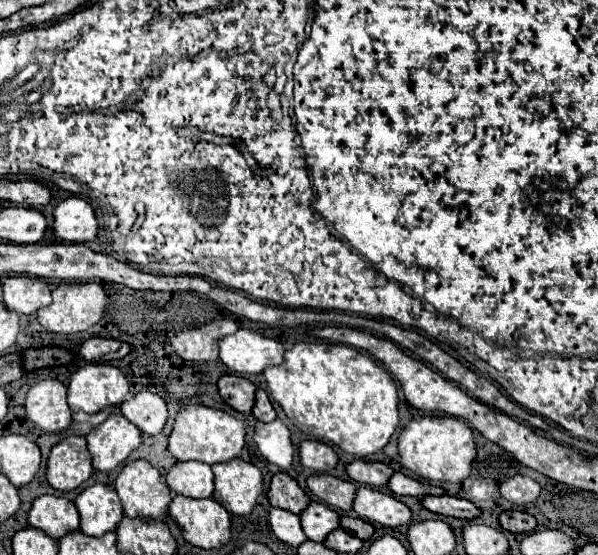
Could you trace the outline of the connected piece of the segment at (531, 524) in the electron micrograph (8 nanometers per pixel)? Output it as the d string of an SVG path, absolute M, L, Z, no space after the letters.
M503 511L499 515L499 523L505 531L511 533L529 533L537 527L537 519L533 515L529 515L527 511Z

